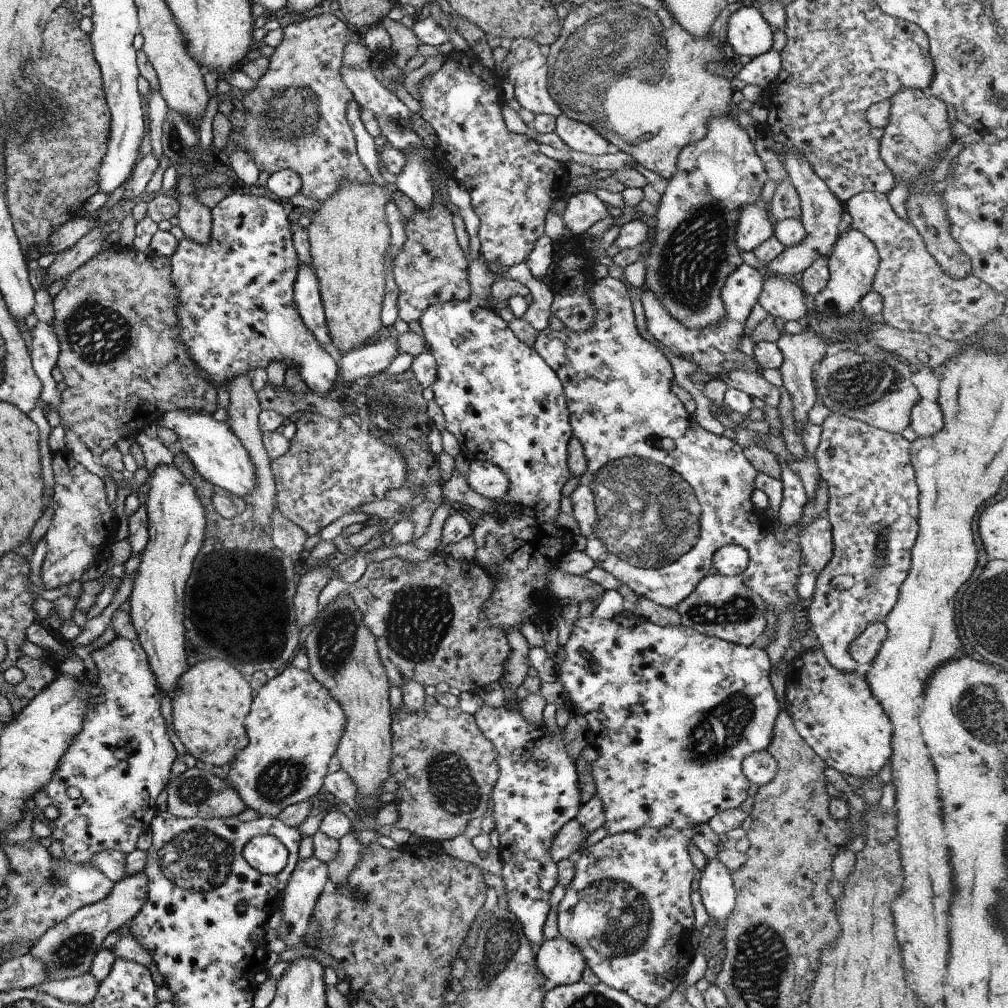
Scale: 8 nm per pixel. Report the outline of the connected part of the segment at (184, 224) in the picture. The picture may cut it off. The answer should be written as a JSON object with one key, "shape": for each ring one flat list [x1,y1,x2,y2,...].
{"shape":[[180,195,178,225,186,238,200,245,211,241,212,217,211,210,197,198,190,195]]}

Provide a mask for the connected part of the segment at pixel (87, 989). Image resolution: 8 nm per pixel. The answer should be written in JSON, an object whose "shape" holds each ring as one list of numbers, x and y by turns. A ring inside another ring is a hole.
{"shape":[[88,971,77,977,70,977,59,981,52,979,34,988,45,993,50,993,64,1002,84,1006,92,1003,95,999,97,990,99,989,99,982,91,971]]}

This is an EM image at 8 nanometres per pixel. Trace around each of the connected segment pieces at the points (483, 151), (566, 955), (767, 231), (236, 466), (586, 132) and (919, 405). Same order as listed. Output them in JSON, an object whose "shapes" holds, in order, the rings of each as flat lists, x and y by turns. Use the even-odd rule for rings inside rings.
{"shapes":[[[472,51,454,52,454,56,450,56,440,70,425,78,416,90,416,97,424,107,421,117,434,128,438,138,436,149,432,151,436,168,462,184,470,193,471,206,480,218,480,256,487,263,507,270,514,264,525,262,535,242,545,234,545,216,554,202,564,198,571,179,565,163,546,156,527,133,517,134,508,130,502,118,500,84,495,71,484,67]],[[562,936,542,942,536,949,536,956,537,967,545,976,547,990,558,985,571,985,580,981,582,972,587,966,585,956,577,949,577,946]],[[748,203,737,211,736,244,740,251,750,252,773,235,773,221,765,206]],[[174,411,164,413,154,424,156,427,172,429,177,432,183,452,188,454,194,468,204,480,224,488,232,496,248,500,256,488,257,474,250,453,233,431,225,426,224,421,219,422,214,420,212,415,194,411]],[[560,114,555,122,555,131,570,150,589,155,605,155,613,150,610,144,593,126]],[[920,398,912,407,910,426,918,437,931,437,940,432,944,426,944,419,937,401]]]}

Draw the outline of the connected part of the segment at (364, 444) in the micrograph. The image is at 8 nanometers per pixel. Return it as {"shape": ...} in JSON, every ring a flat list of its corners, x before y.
{"shape":[[302,413,295,418,295,424,297,431,290,440,288,452,271,462,271,471,275,478,280,512,305,530,308,536,318,533,343,514,353,512,354,508,366,502,384,499,387,490,406,485,407,468,403,455,388,445,368,420,352,416,331,419,316,413]]}

